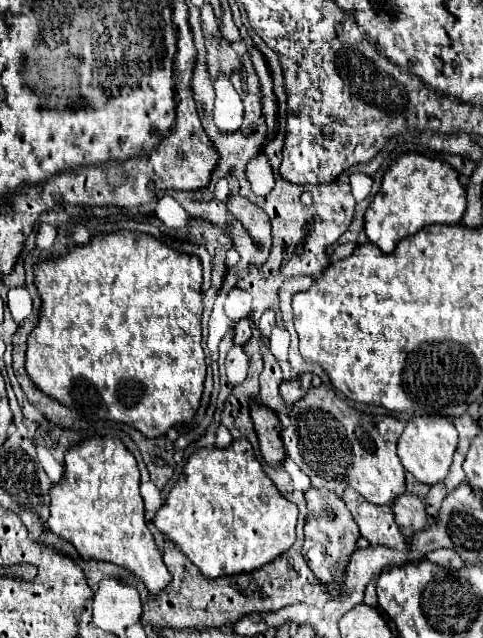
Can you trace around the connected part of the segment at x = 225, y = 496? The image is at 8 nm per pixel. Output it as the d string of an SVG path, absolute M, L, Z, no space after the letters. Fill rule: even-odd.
M240 438L222 450L198 448L186 462L184 474L170 490L164 506L156 512L154 524L162 534L174 540L174 544L200 568L206 578L220 578L256 570L278 558L296 540L296 518L298 508L276 490L274 482L266 476L262 464L256 460L250 442Z

